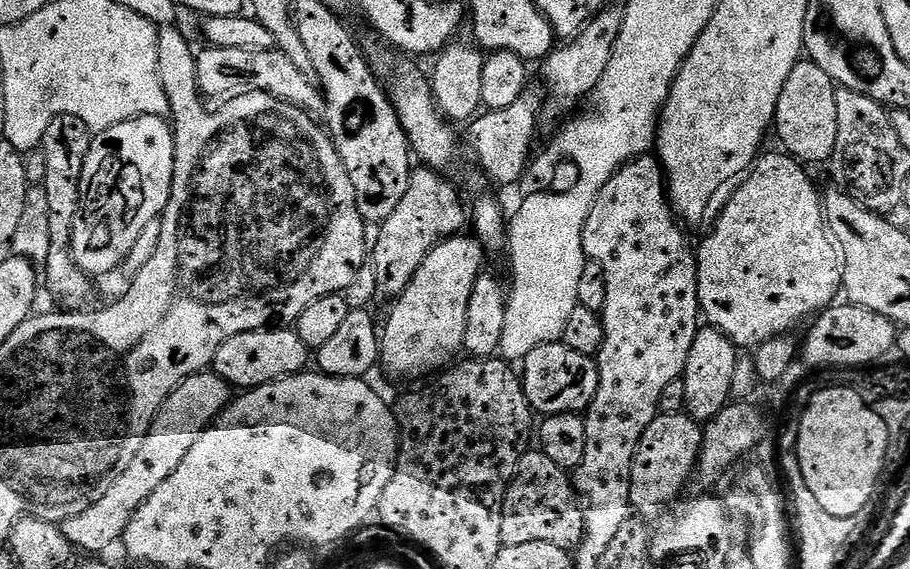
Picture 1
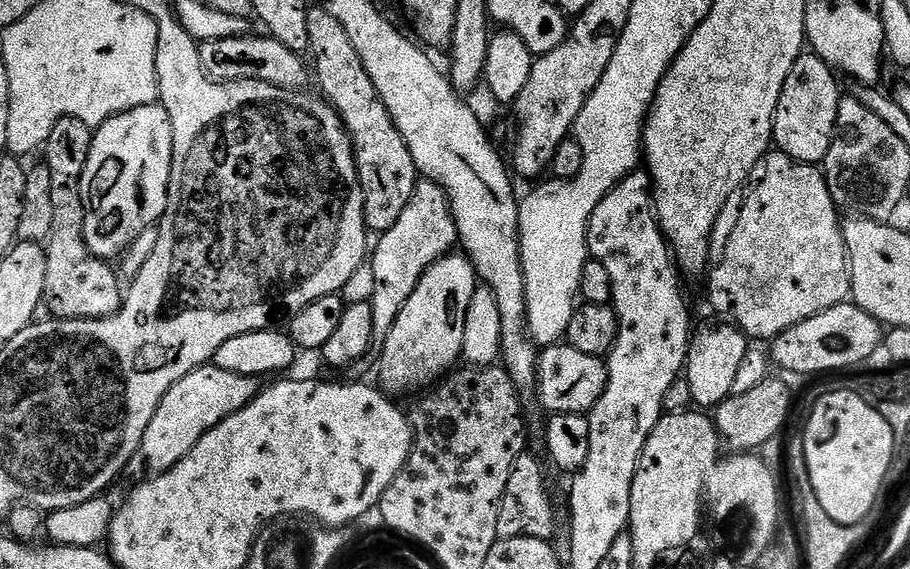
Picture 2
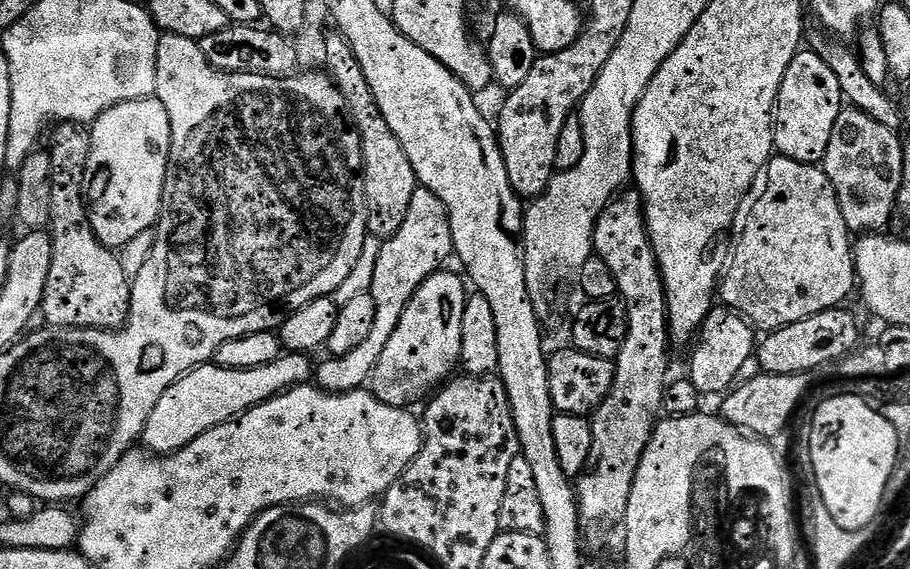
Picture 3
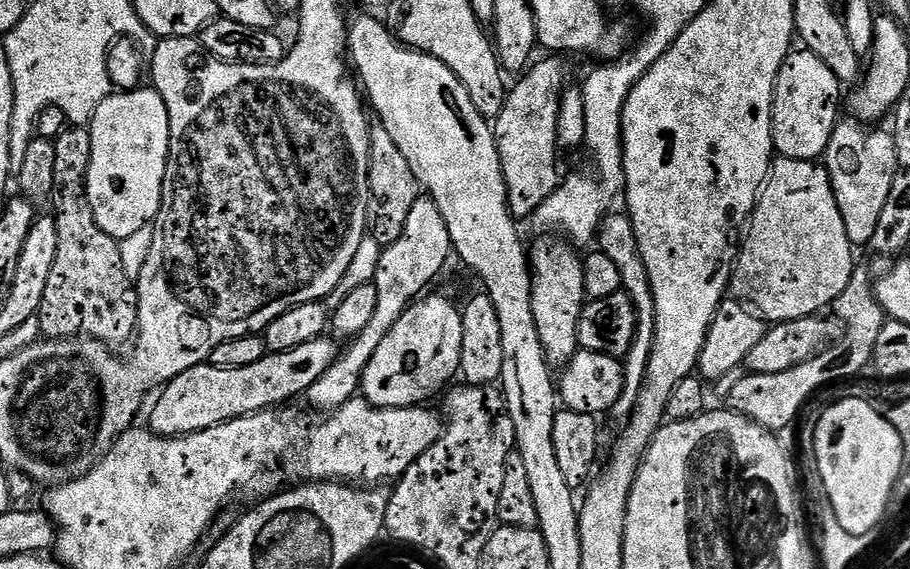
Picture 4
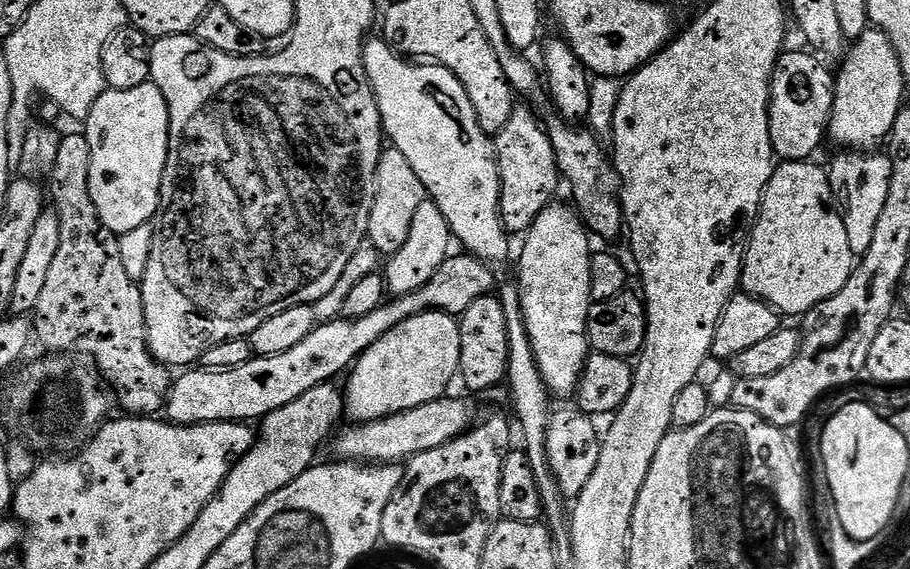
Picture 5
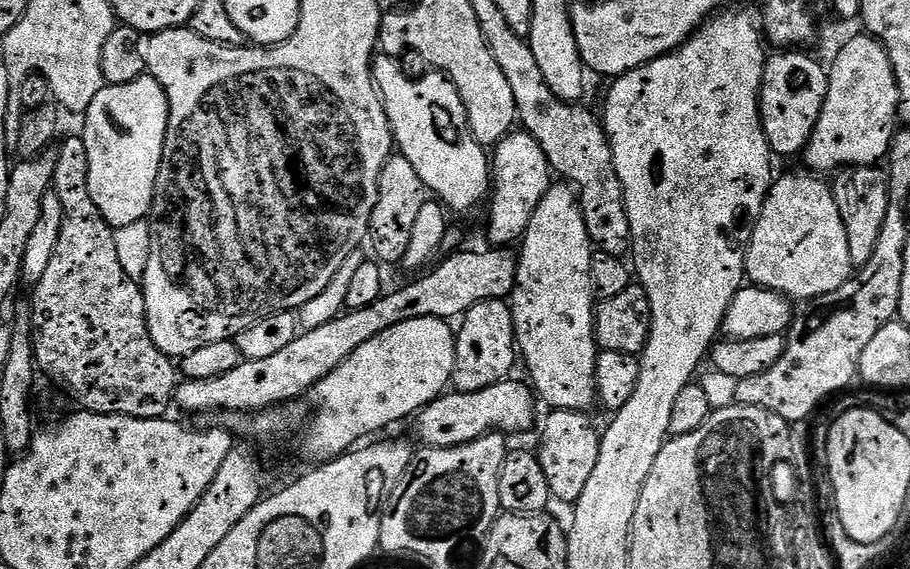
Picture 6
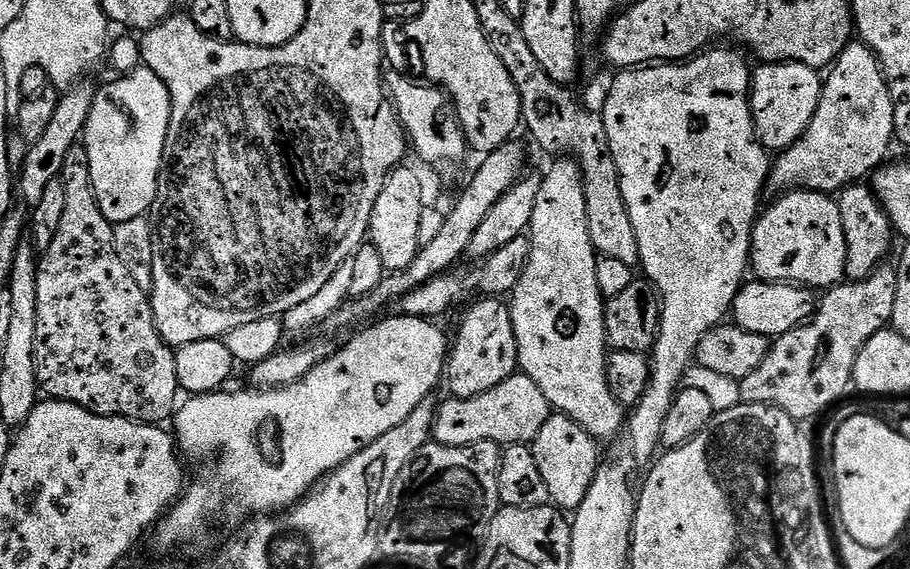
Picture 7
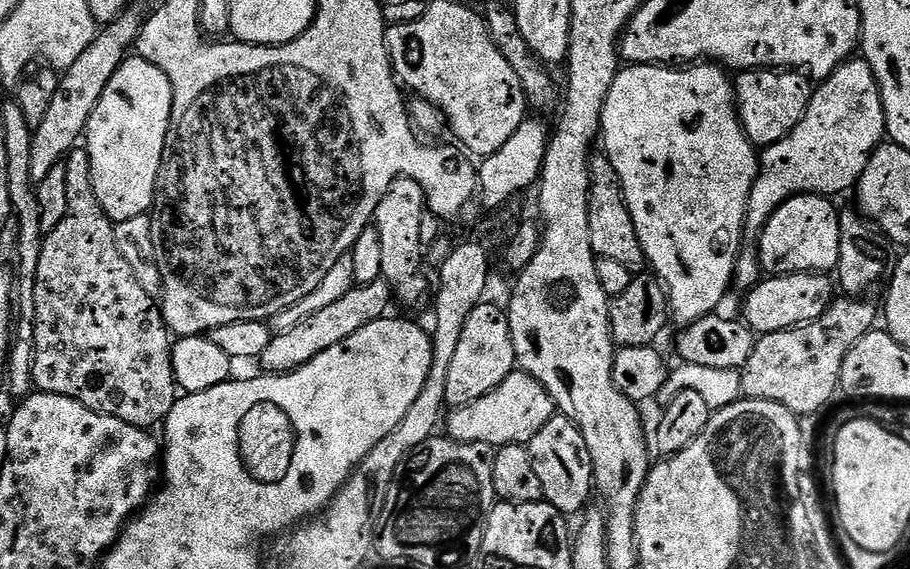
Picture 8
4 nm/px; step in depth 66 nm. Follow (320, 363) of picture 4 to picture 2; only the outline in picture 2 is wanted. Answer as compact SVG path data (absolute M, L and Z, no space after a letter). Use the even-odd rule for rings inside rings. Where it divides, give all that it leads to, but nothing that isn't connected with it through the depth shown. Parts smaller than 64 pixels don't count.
M209 362L196 368L186 378L174 382L167 394L160 399L158 410L154 410L154 418L150 418L150 426L146 426L146 434L142 434L139 455L144 456L144 464L149 468L149 473L159 474L169 472L203 436L214 426L218 426L227 416L233 416L238 410L242 410L262 391L262 384L257 377L230 374L228 370L216 367L215 363Z

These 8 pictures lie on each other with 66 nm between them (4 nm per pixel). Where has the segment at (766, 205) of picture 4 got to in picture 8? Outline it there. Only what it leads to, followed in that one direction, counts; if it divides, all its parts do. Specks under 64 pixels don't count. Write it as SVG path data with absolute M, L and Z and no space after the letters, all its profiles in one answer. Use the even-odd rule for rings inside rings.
M795 196L787 200L760 233L760 267L768 276L799 272L831 273L840 261L840 212L823 196Z

